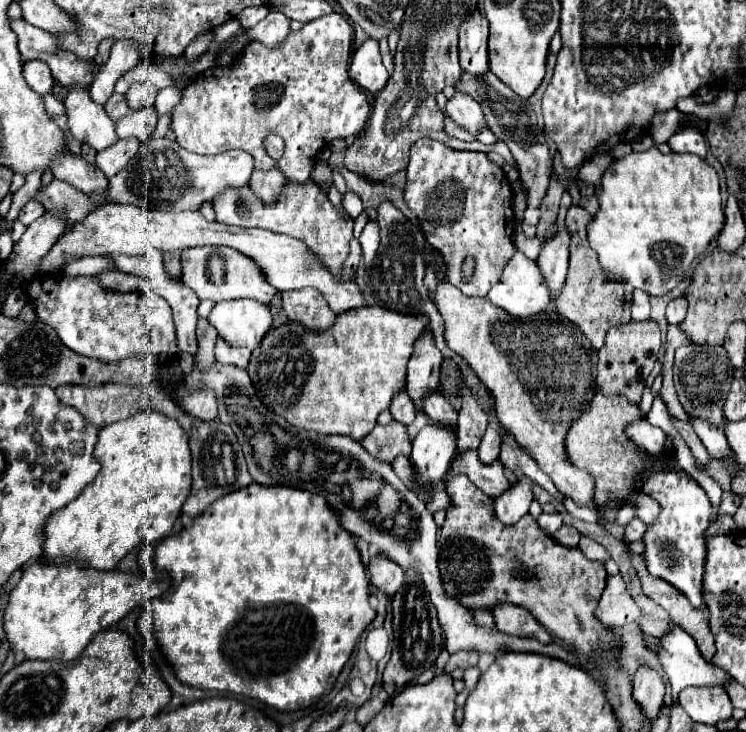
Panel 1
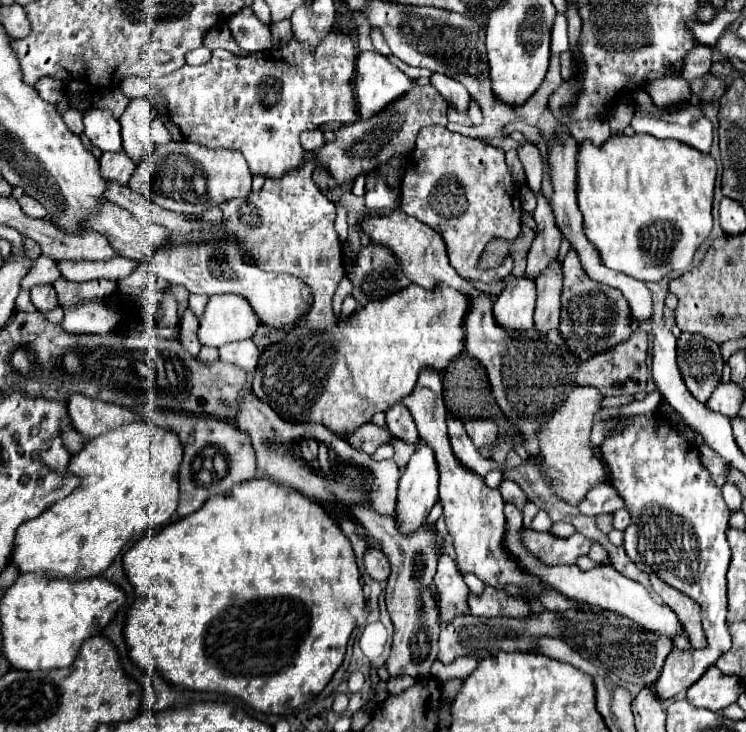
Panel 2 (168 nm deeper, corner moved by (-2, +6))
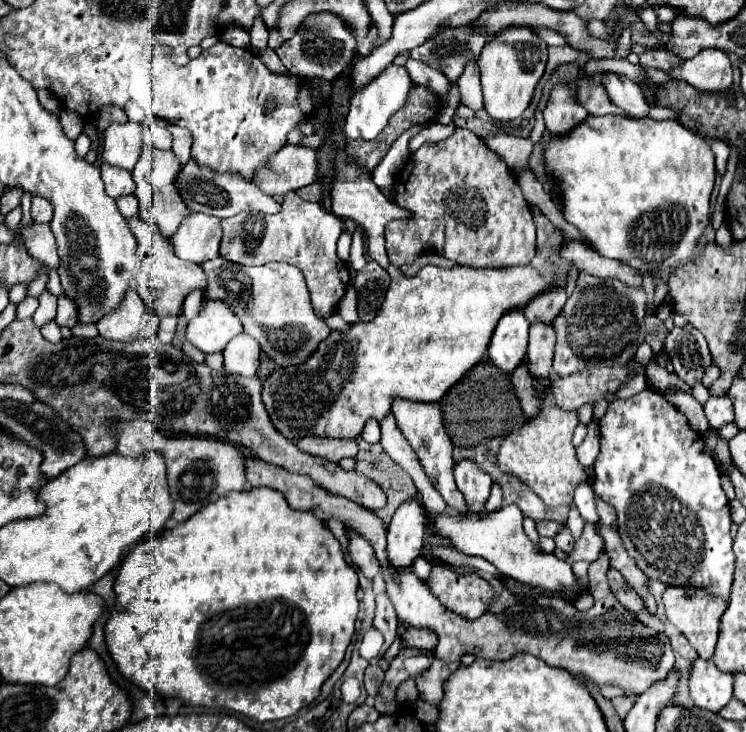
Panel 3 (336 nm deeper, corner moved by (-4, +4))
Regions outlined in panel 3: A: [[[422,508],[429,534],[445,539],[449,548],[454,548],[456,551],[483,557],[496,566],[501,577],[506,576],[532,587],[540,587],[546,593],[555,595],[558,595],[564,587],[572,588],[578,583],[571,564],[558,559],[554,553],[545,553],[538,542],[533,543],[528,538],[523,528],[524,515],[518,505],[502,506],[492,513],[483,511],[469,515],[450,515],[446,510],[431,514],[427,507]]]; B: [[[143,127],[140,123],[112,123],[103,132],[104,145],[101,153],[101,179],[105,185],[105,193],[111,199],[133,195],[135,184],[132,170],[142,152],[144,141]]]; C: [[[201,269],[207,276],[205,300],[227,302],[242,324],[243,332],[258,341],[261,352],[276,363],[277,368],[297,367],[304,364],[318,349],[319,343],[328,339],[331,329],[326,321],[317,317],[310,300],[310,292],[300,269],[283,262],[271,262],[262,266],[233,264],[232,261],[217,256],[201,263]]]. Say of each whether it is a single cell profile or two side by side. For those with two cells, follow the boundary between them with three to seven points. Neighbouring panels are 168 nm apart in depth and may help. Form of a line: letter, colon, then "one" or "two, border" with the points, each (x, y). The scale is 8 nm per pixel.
A: one
B: two, border (103, 164), (126, 168), (130, 172)
C: one

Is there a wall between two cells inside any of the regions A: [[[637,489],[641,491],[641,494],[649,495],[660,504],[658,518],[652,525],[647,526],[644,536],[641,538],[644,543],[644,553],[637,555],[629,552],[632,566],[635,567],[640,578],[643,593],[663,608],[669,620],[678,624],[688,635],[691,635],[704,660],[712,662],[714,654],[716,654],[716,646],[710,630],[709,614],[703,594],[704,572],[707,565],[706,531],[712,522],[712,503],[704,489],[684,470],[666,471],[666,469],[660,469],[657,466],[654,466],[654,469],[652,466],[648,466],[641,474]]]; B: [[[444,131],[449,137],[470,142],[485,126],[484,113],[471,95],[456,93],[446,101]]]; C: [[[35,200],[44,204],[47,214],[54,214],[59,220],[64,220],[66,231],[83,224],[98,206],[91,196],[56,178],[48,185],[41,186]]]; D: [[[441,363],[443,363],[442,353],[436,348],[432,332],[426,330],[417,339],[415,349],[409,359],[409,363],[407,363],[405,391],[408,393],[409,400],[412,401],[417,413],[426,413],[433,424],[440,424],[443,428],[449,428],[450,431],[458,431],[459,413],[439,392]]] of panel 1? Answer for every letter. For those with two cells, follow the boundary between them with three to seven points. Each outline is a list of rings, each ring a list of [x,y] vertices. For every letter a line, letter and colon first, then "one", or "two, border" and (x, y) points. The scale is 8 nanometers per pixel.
A: two, border (641, 555), (644, 566), (650, 573), (671, 584), (685, 596), (694, 608), (706, 608)
B: two, border (446, 119), (450, 119), (474, 136)
C: one
D: two, border (438, 390), (436, 389), (429, 393), (422, 400), (422, 408), (425, 412)

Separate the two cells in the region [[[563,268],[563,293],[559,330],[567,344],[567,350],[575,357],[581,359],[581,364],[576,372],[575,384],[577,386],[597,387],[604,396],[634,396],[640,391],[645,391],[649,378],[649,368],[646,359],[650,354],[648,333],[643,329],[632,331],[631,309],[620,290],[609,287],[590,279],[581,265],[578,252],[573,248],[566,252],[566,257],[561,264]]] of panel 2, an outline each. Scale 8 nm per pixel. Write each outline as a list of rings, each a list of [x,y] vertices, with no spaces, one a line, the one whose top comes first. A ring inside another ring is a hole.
[[[573,248],[566,252],[561,265],[564,279],[559,330],[566,341],[568,352],[584,362],[629,338],[633,317],[629,303],[620,290],[590,279],[581,265],[578,252]]]
[[[643,329],[632,331],[629,338],[617,343],[611,349],[598,353],[587,361],[581,362],[575,376],[577,386],[597,387],[604,396],[634,396],[640,391],[645,391],[649,378],[649,368],[646,359],[650,354],[648,333]]]

